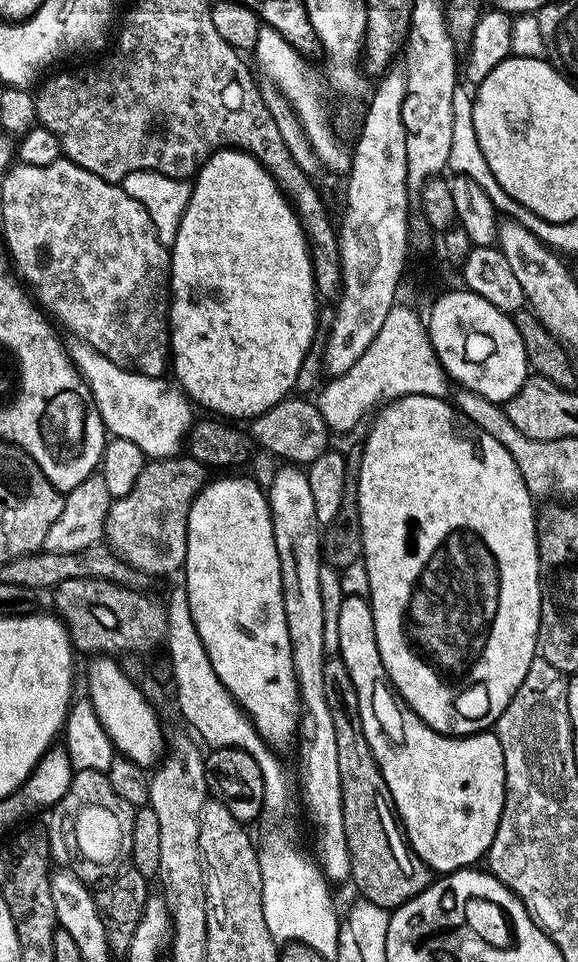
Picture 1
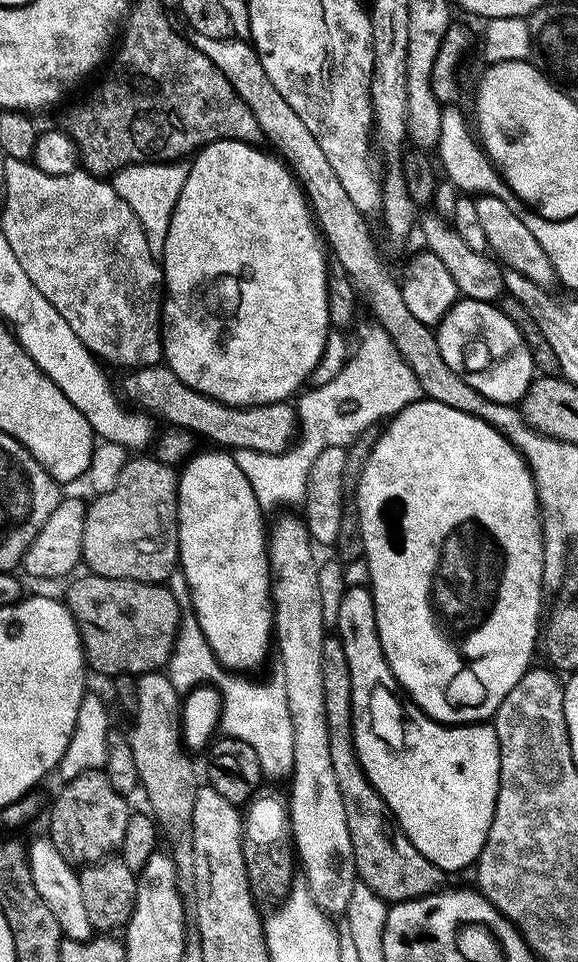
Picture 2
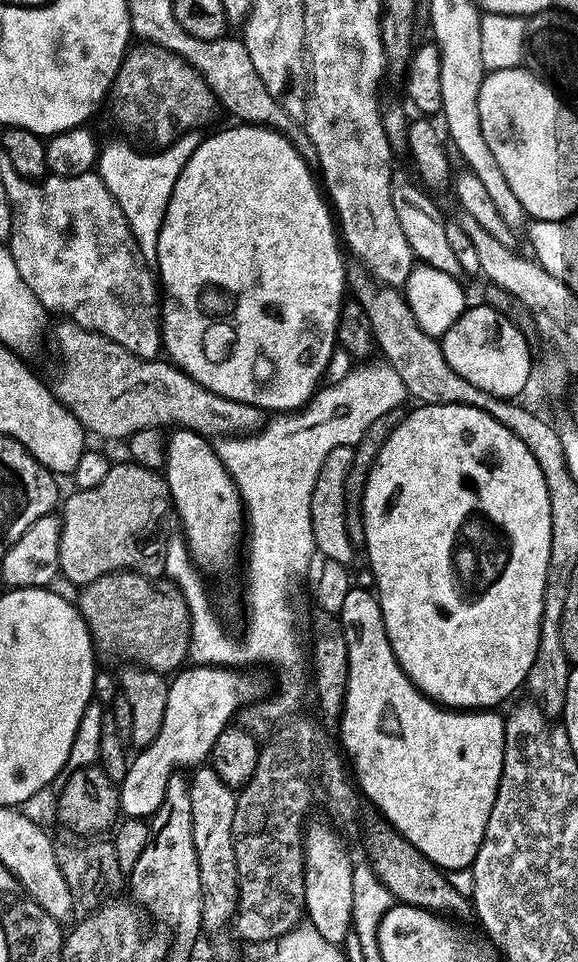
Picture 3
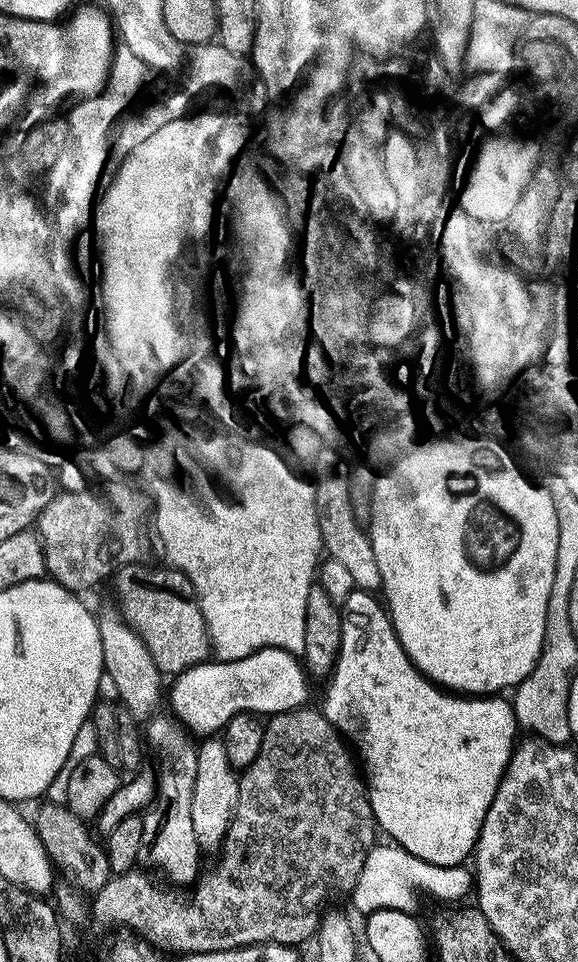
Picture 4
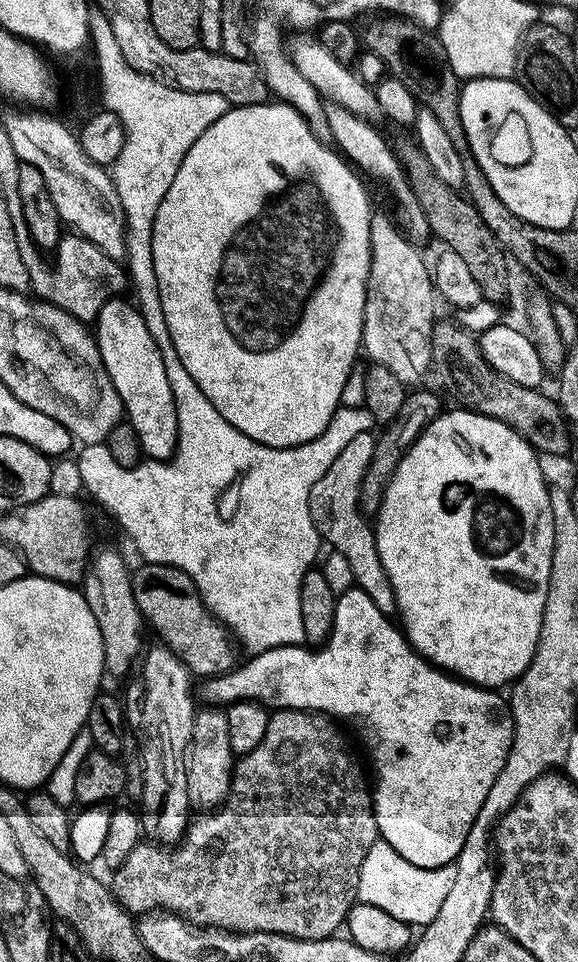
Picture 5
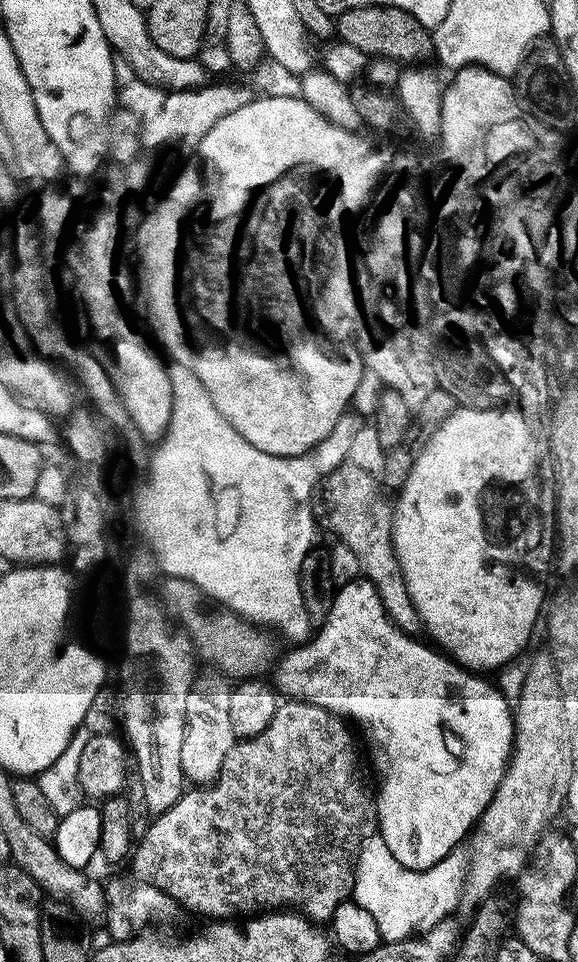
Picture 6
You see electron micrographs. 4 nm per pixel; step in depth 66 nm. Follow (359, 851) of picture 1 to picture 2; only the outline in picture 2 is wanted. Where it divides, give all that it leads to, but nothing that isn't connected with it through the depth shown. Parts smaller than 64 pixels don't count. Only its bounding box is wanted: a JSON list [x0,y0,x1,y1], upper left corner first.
[322,635,445,905]

